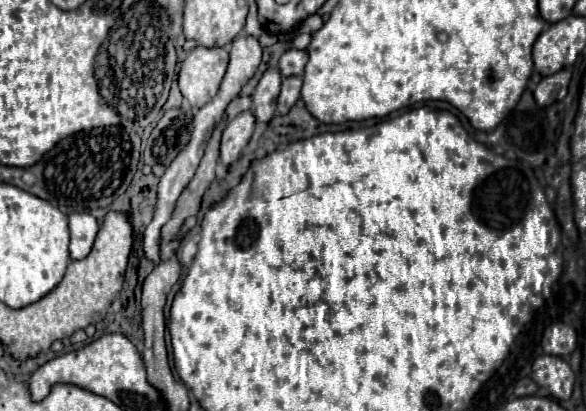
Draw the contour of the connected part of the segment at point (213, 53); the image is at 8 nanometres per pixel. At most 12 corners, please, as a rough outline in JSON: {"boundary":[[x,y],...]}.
{"boundary":[[196,45],[178,85],[200,109],[218,93],[228,67],[224,47]]}

